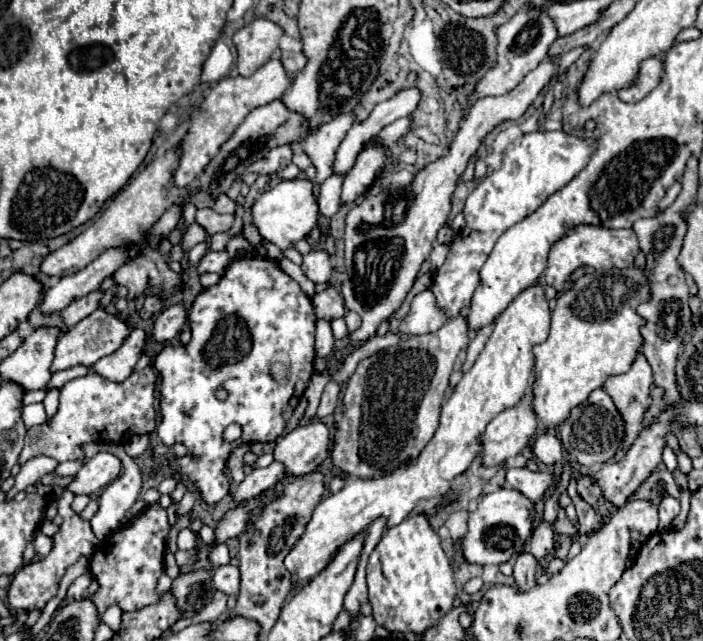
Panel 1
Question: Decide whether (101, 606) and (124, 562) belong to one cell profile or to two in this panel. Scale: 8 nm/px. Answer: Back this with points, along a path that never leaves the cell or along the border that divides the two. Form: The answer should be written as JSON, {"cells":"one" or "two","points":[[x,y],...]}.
{"cells":"one","points":[[110,600]]}

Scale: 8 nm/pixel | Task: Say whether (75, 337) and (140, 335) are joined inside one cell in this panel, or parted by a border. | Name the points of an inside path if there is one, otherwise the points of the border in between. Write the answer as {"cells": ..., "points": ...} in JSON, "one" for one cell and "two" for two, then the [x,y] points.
{"cells":"two","points":[[90,366],[95,364],[100,358],[110,356],[110,354],[119,350],[120,346],[124,344],[126,338],[130,336],[134,329]]}

